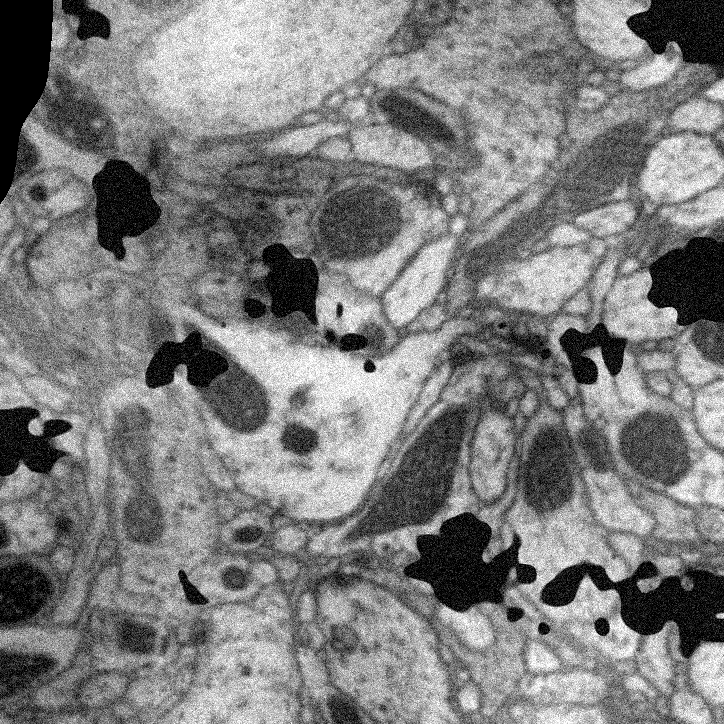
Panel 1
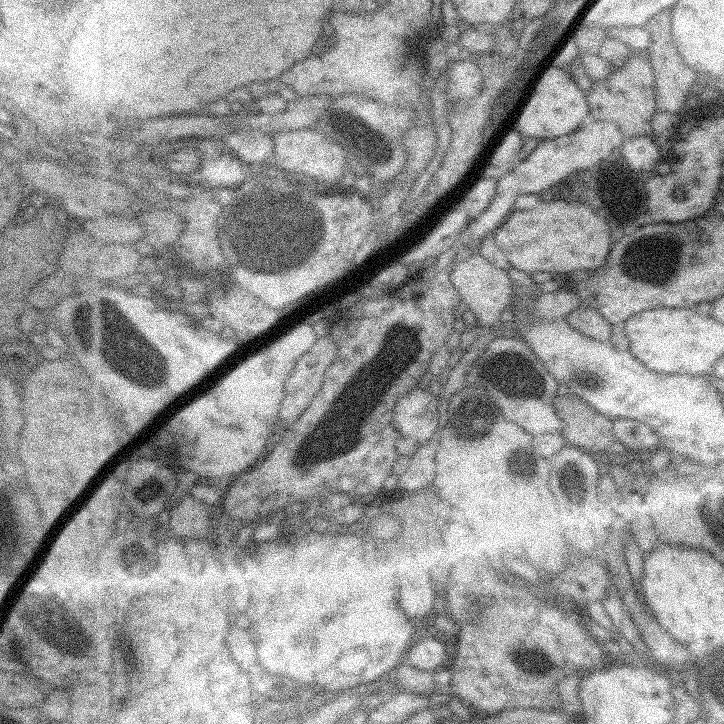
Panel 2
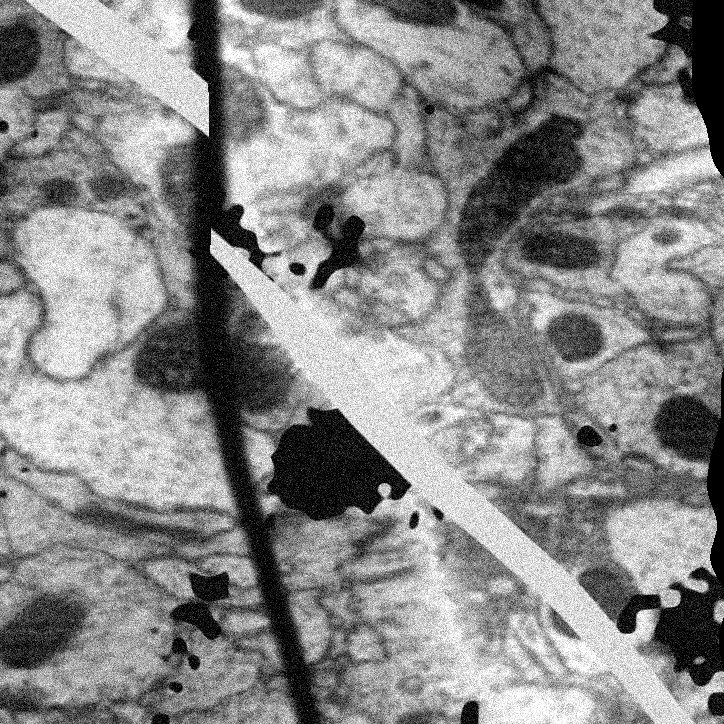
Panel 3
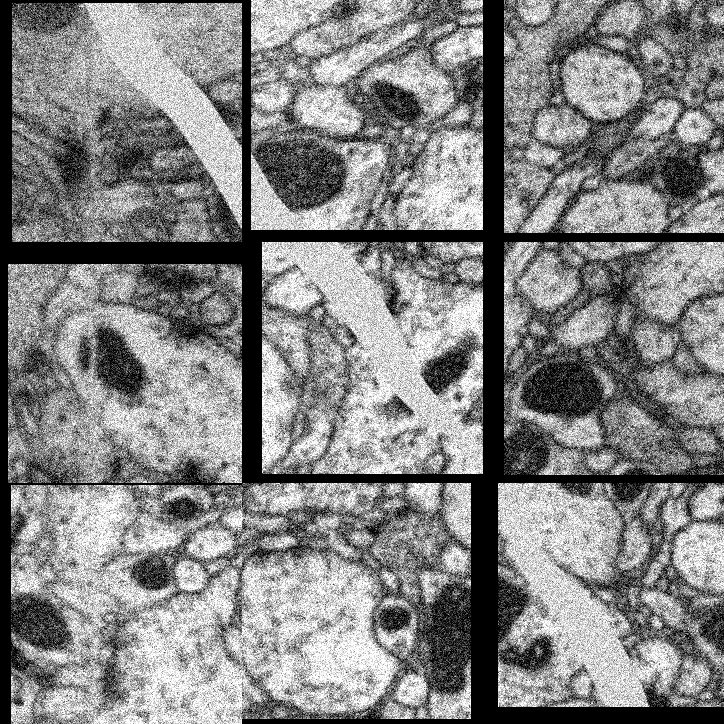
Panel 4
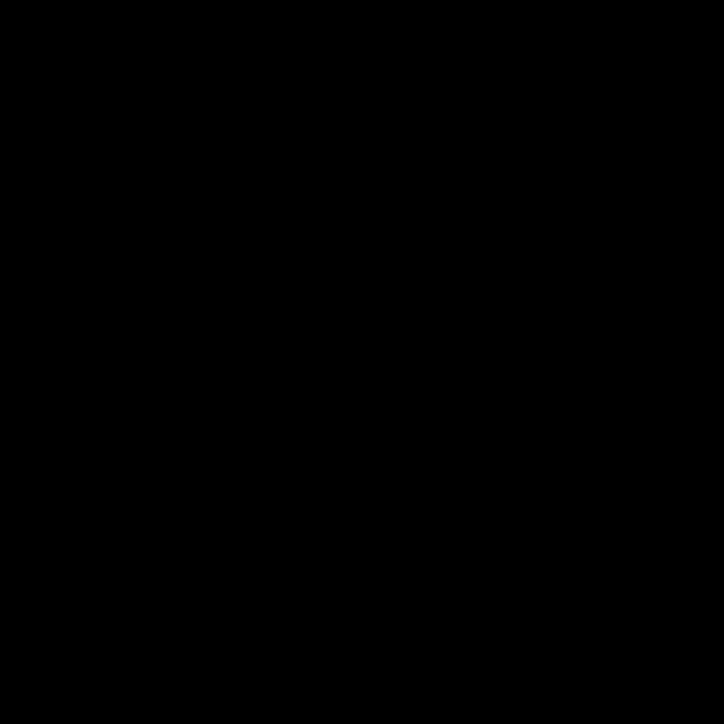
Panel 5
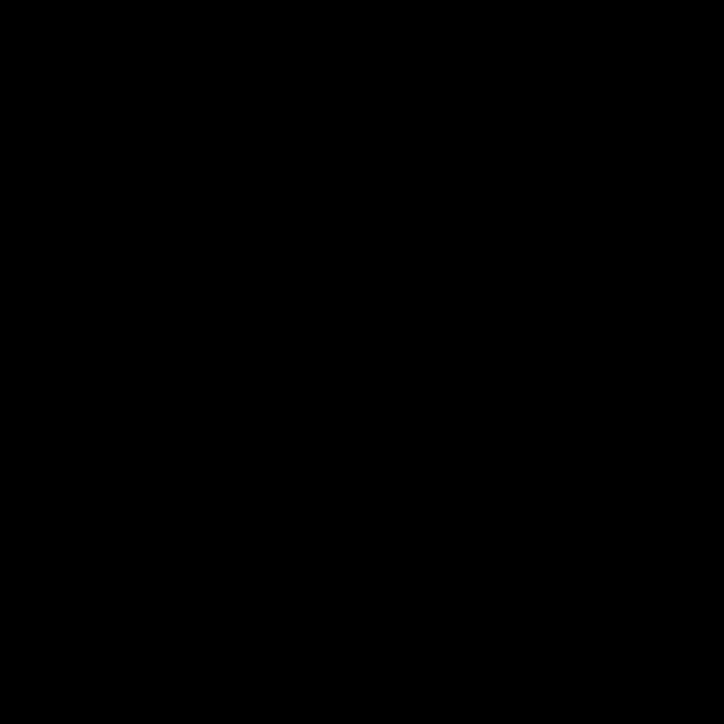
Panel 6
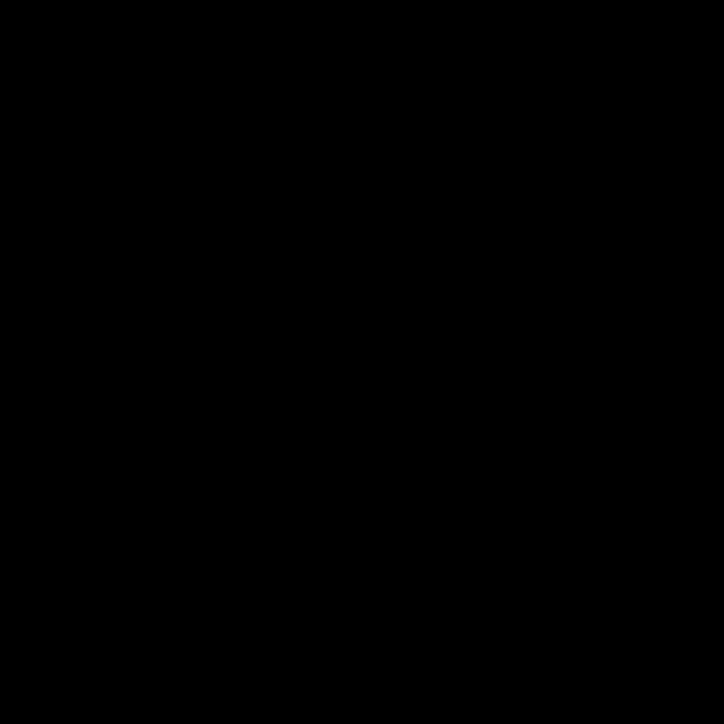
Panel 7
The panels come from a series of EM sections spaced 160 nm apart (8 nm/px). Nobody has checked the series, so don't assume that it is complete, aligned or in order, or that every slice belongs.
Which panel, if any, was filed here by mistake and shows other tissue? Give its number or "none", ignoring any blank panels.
3

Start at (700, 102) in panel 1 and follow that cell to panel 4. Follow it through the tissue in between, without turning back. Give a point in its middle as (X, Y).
(626, 19)

